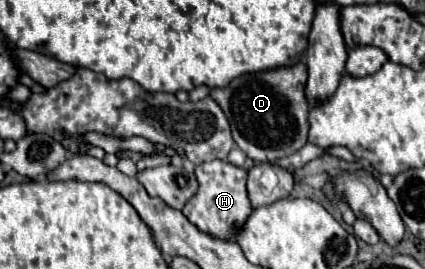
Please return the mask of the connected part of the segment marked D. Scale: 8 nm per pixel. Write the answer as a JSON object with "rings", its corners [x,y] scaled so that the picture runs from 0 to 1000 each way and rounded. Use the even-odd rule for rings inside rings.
{"rings":[[[699,227],[680,249],[581,271],[548,294],[534,323],[496,331],[496,361],[525,398],[548,487],[548,517],[567,561],[595,599],[652,599],[699,569],[722,532],[727,383],[718,361],[722,249]]]}

